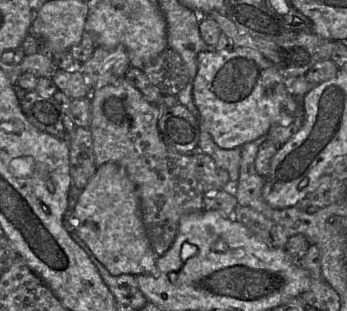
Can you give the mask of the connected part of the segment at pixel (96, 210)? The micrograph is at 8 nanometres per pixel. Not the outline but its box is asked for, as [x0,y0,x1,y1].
[72,162,158,275]

